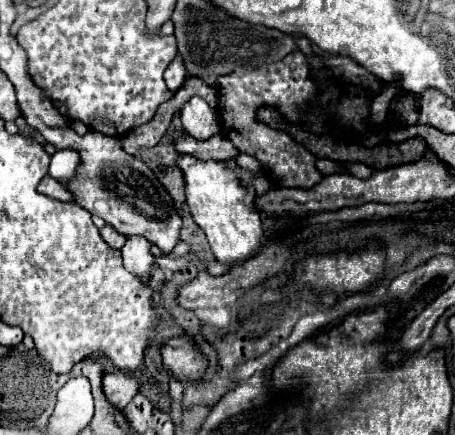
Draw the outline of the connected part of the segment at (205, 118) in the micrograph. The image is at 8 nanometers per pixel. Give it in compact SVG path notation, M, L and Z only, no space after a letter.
M192 96L184 106L182 106L182 126L184 130L198 140L206 140L214 134L220 132L220 116L218 110L210 108L202 98Z

